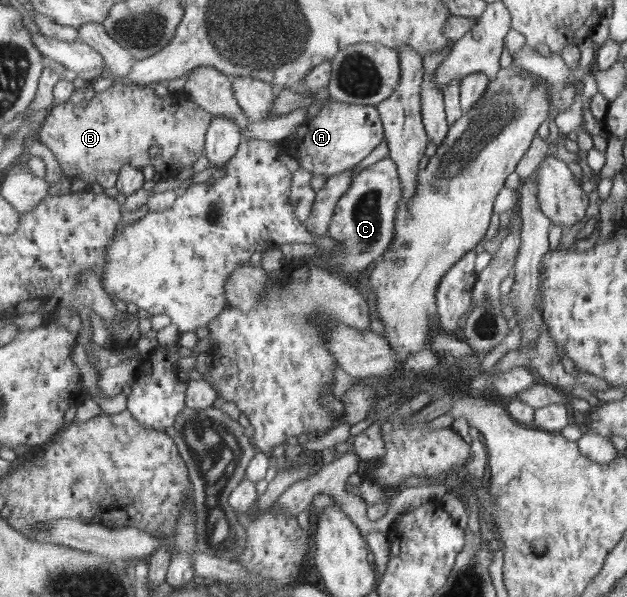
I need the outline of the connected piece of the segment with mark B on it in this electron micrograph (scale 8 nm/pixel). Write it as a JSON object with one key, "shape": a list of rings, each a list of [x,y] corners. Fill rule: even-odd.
{"shape":[[[117,79],[115,84],[102,93],[94,92],[85,107],[68,99],[66,103],[52,106],[46,120],[40,129],[39,136],[60,162],[64,175],[86,181],[87,185],[98,183],[104,189],[116,189],[120,172],[127,163],[136,168],[146,165],[154,166],[157,172],[180,171],[184,167],[194,165],[204,155],[207,131],[211,127],[214,116],[195,101],[192,101],[187,91],[160,97],[155,85],[133,85],[126,80]],[[152,147],[160,150],[155,156],[150,155]]]}

